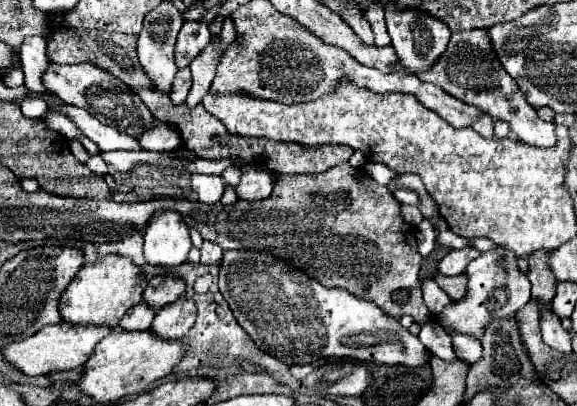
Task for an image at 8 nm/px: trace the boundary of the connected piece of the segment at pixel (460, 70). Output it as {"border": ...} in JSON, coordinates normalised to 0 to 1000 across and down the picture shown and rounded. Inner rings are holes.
{"border":[[[818,71],[808,81],[783,81],[783,96],[773,116],[773,131],[742,170],[742,180],[721,180],[728,200],[752,204],[783,239],[808,249],[846,278],[853,293],[870,293],[884,308],[887,337],[929,362],[960,362],[964,328],[960,303],[946,303],[932,288],[929,268],[915,259],[912,239],[898,219],[894,200],[870,170],[856,116],[849,111],[846,71]]]}

